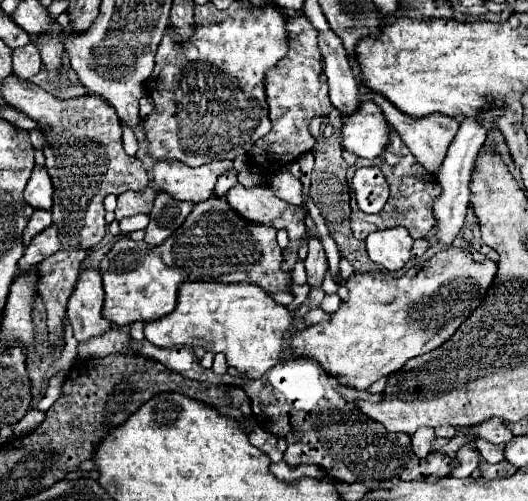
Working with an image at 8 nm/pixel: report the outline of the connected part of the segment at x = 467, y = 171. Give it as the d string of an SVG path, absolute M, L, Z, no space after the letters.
M467 117L453 143L449 145L449 151L445 155L445 159L439 169L439 172L435 176L436 181L441 185L441 195L435 199L433 204L433 212L435 213L435 219L437 219L437 241L443 243L443 245L451 245L453 239L456 238L461 225L464 224L464 220L467 214L467 210L470 205L471 191L469 191L469 182L475 163L475 157L483 145L487 137L487 129L483 129L479 125L479 117Z

